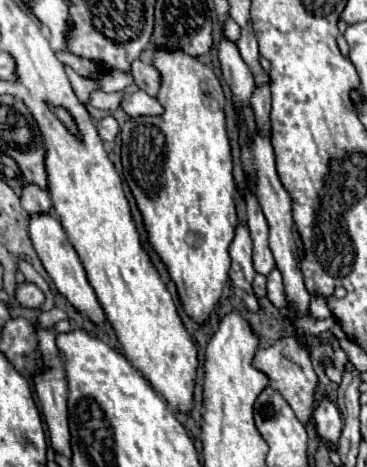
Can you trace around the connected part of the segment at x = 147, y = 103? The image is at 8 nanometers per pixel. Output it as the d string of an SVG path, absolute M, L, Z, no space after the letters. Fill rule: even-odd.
M142 89L126 95L122 99L122 109L130 115L130 117L140 117L140 115L162 115L164 107L158 103L158 99L150 97L148 93L144 93Z

